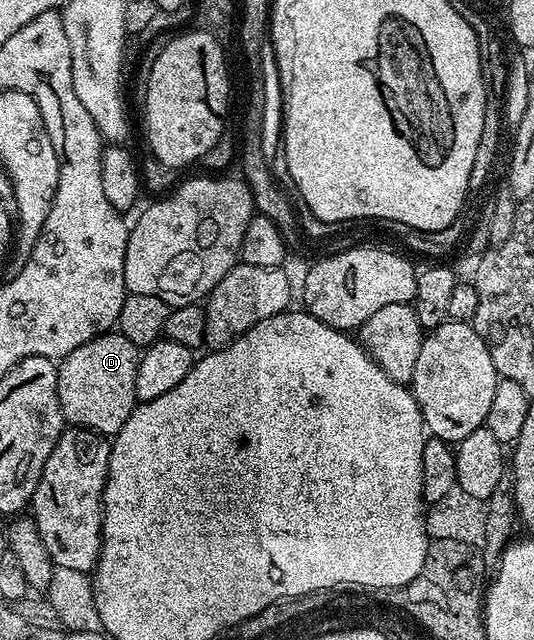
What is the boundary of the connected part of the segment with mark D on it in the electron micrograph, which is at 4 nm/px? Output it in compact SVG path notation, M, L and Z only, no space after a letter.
M105 333L95 335L86 345L78 345L74 353L59 360L58 373L58 401L64 414L65 424L82 427L95 431L101 437L117 435L126 425L126 417L137 405L136 382L138 381L138 365L140 364L141 348L134 345L125 335L119 333Z

